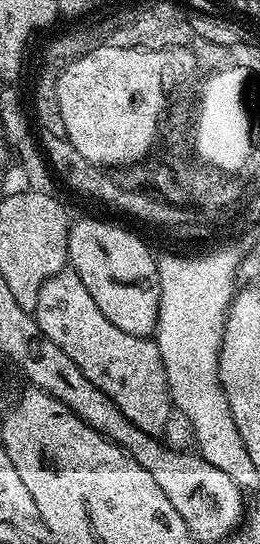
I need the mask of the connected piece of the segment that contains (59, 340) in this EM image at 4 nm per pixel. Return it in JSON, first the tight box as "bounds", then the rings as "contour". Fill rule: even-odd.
{"bounds":[33,268,173,435],"contour":[[[70,268],[59,270],[52,278],[47,278],[45,284],[41,284],[33,313],[41,332],[45,332],[45,336],[49,336],[49,340],[65,352],[65,356],[70,356],[73,364],[77,364],[77,368],[81,368],[81,372],[101,388],[101,392],[114,400],[130,422],[137,424],[137,428],[146,434],[162,435],[162,430],[167,426],[167,417],[173,414],[173,403],[158,342],[150,337],[129,336],[129,332],[121,332],[121,328],[117,328],[117,324],[113,324],[101,308],[97,308],[97,300],[93,300],[93,296],[89,296],[89,288],[81,284],[81,276]]]}

